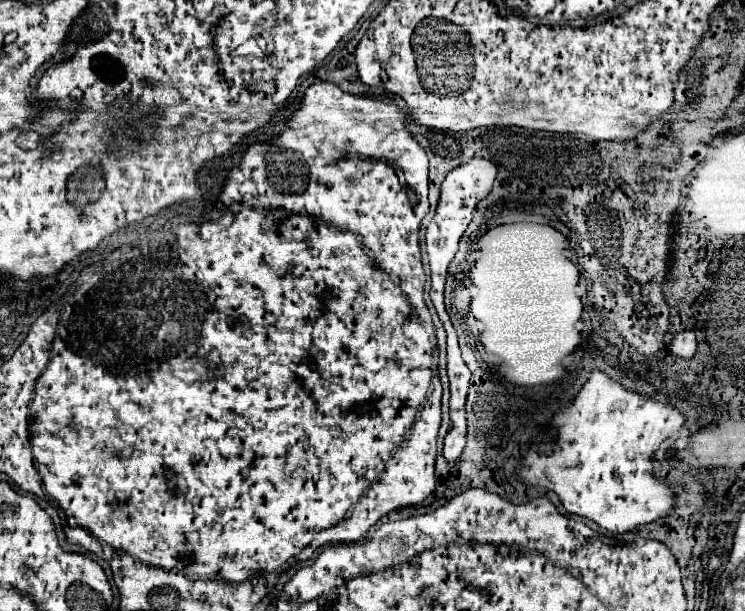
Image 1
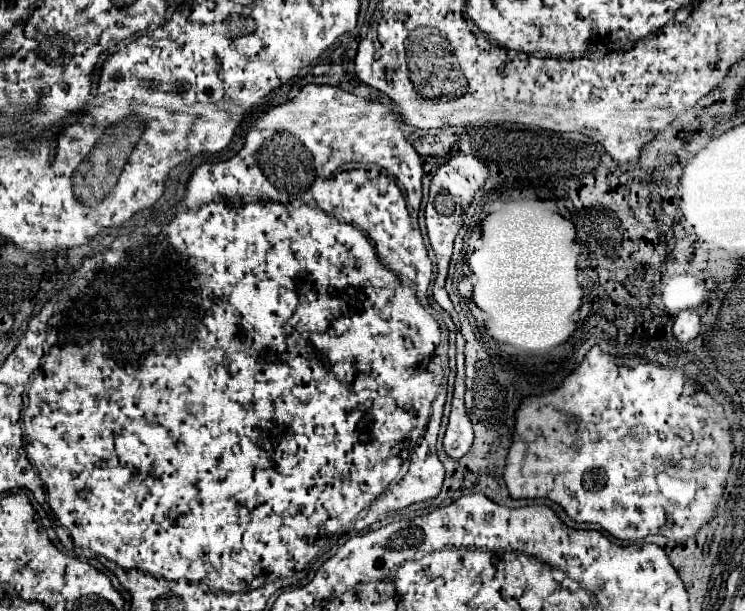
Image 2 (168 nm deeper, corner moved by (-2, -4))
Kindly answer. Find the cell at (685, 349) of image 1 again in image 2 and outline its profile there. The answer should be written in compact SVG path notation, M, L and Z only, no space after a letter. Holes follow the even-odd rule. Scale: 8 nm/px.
M681 312L673 324L673 336L681 342L681 344L687 344L691 340L697 338L699 334L699 316L695 312Z

